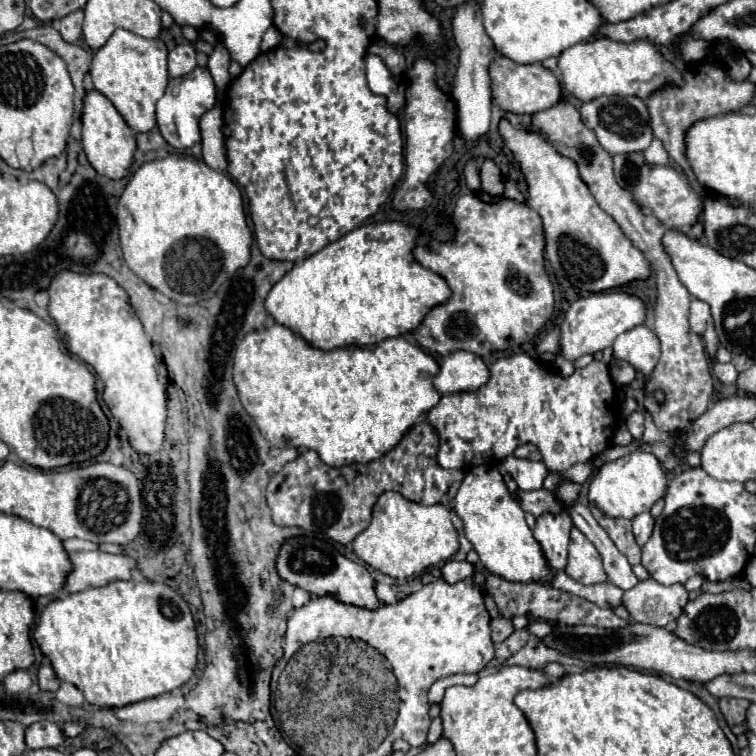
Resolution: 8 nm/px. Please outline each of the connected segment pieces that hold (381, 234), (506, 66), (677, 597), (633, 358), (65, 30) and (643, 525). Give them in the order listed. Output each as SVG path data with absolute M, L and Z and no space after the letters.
M398 221L362 225L308 259L294 263L294 267L272 287L264 307L276 323L292 329L298 337L322 351L332 351L346 345L376 345L384 339L412 331L422 323L434 305L440 305L450 297L450 287L446 281L412 259L416 237L416 229Z
M496 55L490 65L490 77L492 77L492 101L498 103L506 113L534 115L536 111L546 111L548 107L554 107L562 99L560 81L550 69L542 67L540 63L520 65L504 55Z
M646 579L640 581L634 589L624 591L624 607L628 609L628 613L632 615L634 621L638 623L650 623L650 625L668 625L672 619L678 619L678 615L682 613L684 605L688 603L688 591L684 589L684 585L660 585L654 579Z
M638 325L618 335L612 349L616 359L628 361L636 371L642 371L644 377L648 377L660 357L660 341L656 339L656 333L646 325Z
M74 11L60 19L58 31L66 43L78 43L78 39L82 37L82 19L84 19L82 11Z
M640 513L632 519L632 525L634 525L634 537L636 537L636 543L638 545L644 545L650 535L652 535L652 529L654 529L654 519L650 513Z

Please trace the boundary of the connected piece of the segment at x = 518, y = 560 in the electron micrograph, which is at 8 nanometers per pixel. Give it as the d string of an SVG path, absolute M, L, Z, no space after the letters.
M474 467L466 473L458 495L456 515L464 523L464 533L480 555L480 567L492 575L498 575L514 583L550 583L552 569L542 553L540 543L532 537L530 527L524 521L524 511L510 495L504 479L496 467Z

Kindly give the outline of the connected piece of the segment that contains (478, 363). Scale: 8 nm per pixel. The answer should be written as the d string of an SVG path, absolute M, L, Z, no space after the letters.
M456 351L442 359L440 373L434 377L434 387L442 393L462 393L462 391L478 391L490 379L490 369L486 363L470 353Z

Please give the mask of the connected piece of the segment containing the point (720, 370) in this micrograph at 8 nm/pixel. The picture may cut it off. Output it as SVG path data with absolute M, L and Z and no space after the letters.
M714 363L714 375L722 383L734 383L738 371L736 371L736 367L732 363Z

